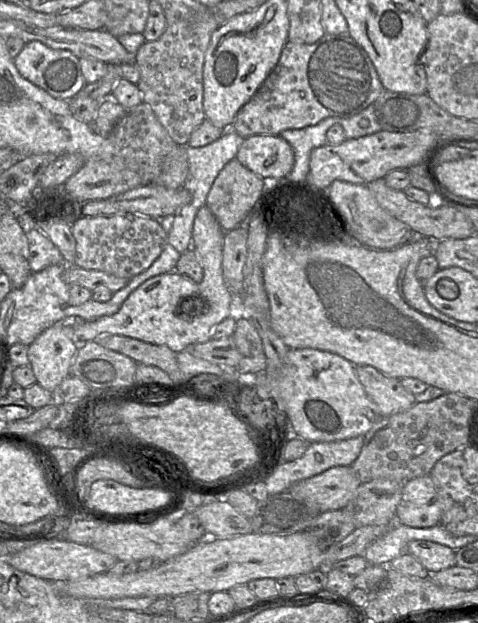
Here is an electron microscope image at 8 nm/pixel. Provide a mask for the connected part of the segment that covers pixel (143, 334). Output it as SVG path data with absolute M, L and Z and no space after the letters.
M207 206L196 213L192 228L192 249L203 268L203 279L196 283L176 271L153 276L136 288L123 302L119 311L97 320L73 324L73 341L82 344L94 341L101 334L113 334L138 339L144 342L165 345L175 352L190 349L193 344L203 343L213 338L213 330L223 319L231 315L232 292L229 290L222 271L222 247L225 231Z

